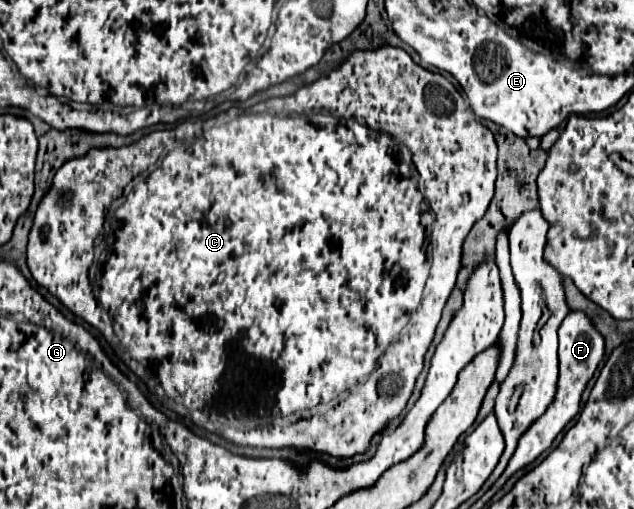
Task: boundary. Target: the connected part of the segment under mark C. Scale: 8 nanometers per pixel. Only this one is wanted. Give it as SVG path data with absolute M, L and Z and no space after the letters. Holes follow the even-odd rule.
M383 44L377 50L353 50L341 66L329 72L329 76L321 76L313 84L299 88L290 96L270 98L265 104L271 114L241 114L233 120L230 118L227 124L203 128L201 134L191 140L187 138L191 136L193 128L181 134L169 134L169 130L155 130L141 140L123 146L123 154L121 148L93 148L89 154L85 154L85 158L71 158L69 162L65 162L65 166L61 166L61 170L57 170L57 174L53 176L53 184L43 194L33 216L33 228L29 232L27 244L27 266L39 286L47 288L75 316L95 326L107 338L107 342L111 342L113 350L121 352L121 342L121 346L125 348L125 352L131 354L131 358L155 364L159 384L165 390L167 398L183 404L189 412L199 412L199 426L207 432L215 432L239 446L273 450L295 448L313 450L335 458L353 458L355 454L365 454L369 450L373 436L383 432L387 424L403 412L407 400L413 394L415 380L423 370L425 354L433 342L441 310L455 286L461 268L464 240L471 232L473 224L483 218L494 196L497 144L493 132L469 114L469 108L463 98L459 106L459 92L445 76L421 68L411 60L405 50L389 44ZM399 144L405 144L411 150L413 166L403 160ZM165 154L167 158L163 158L161 164L147 178L139 180L129 190L125 202L111 216L119 222L119 226L113 234L113 242L103 248L97 260L97 300L87 278L87 270L93 264L93 250L103 230L105 208L111 204L113 198L123 192L123 188L137 174L141 174L147 166L151 166L151 162L155 164L159 156Z

